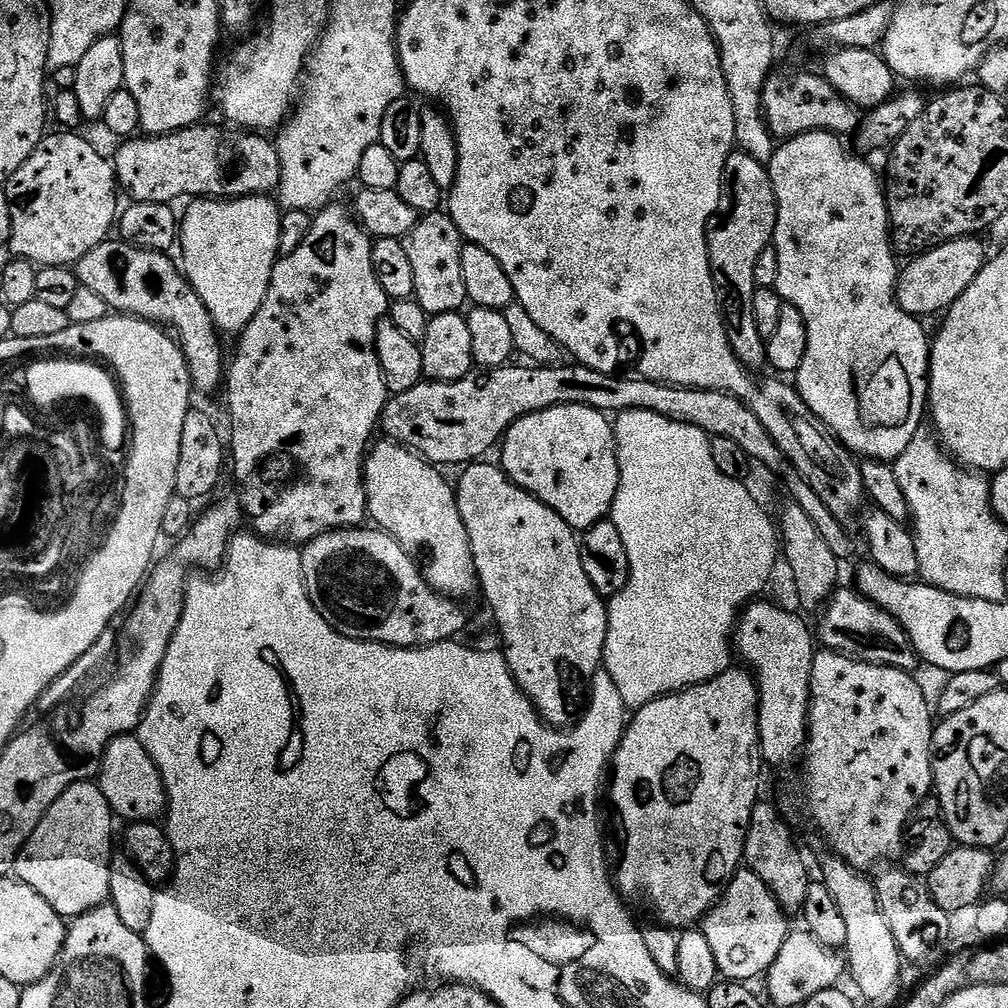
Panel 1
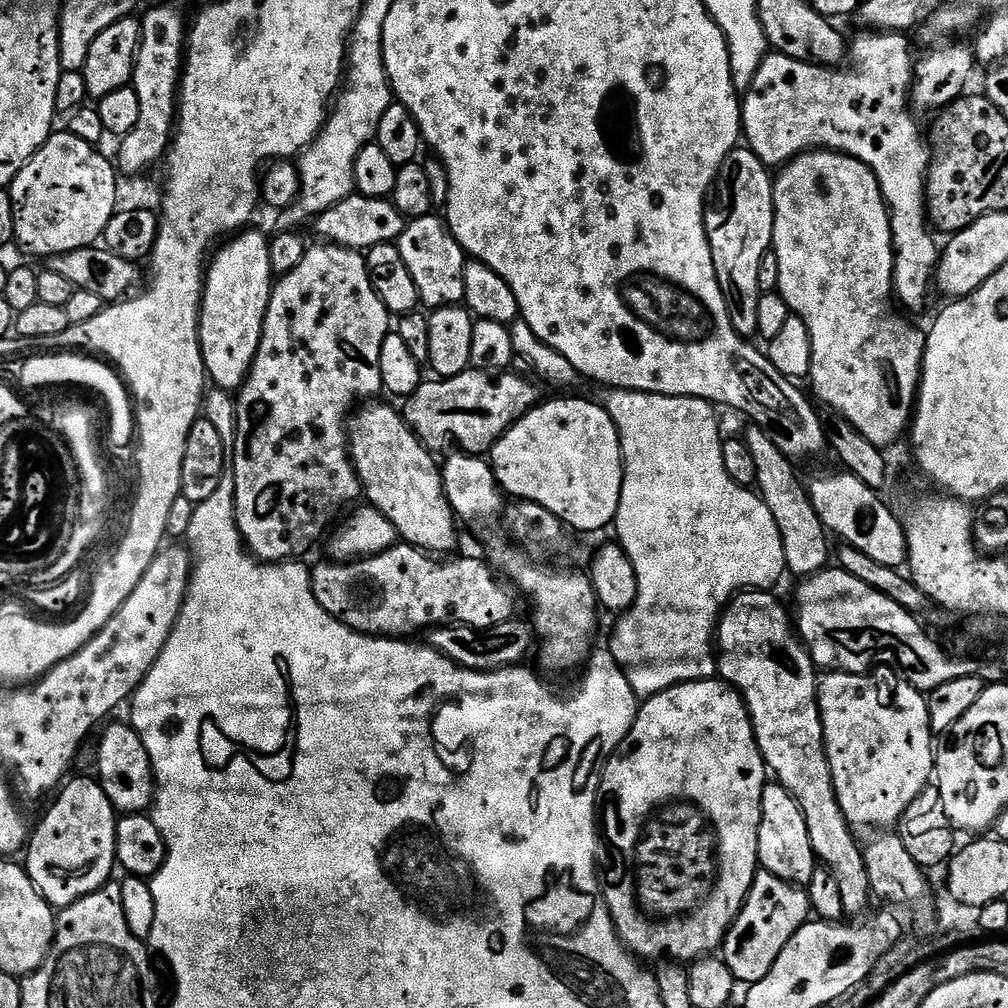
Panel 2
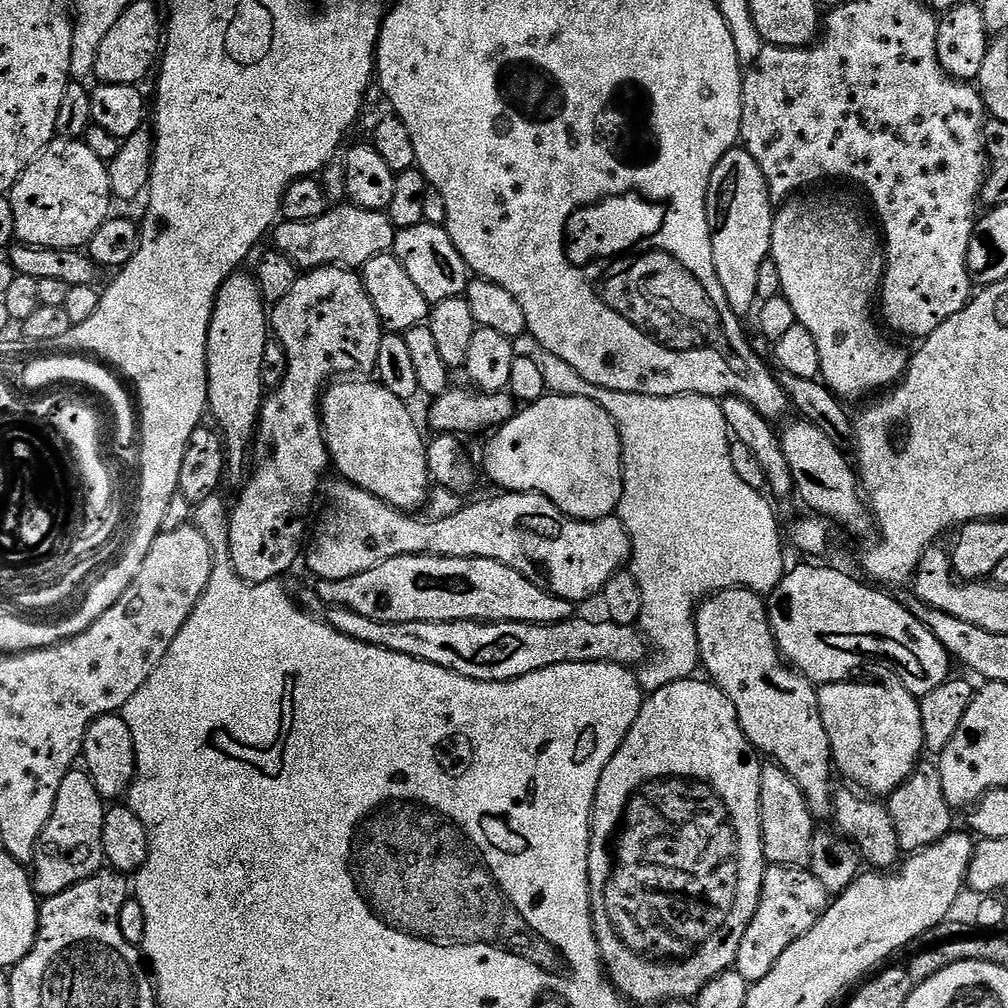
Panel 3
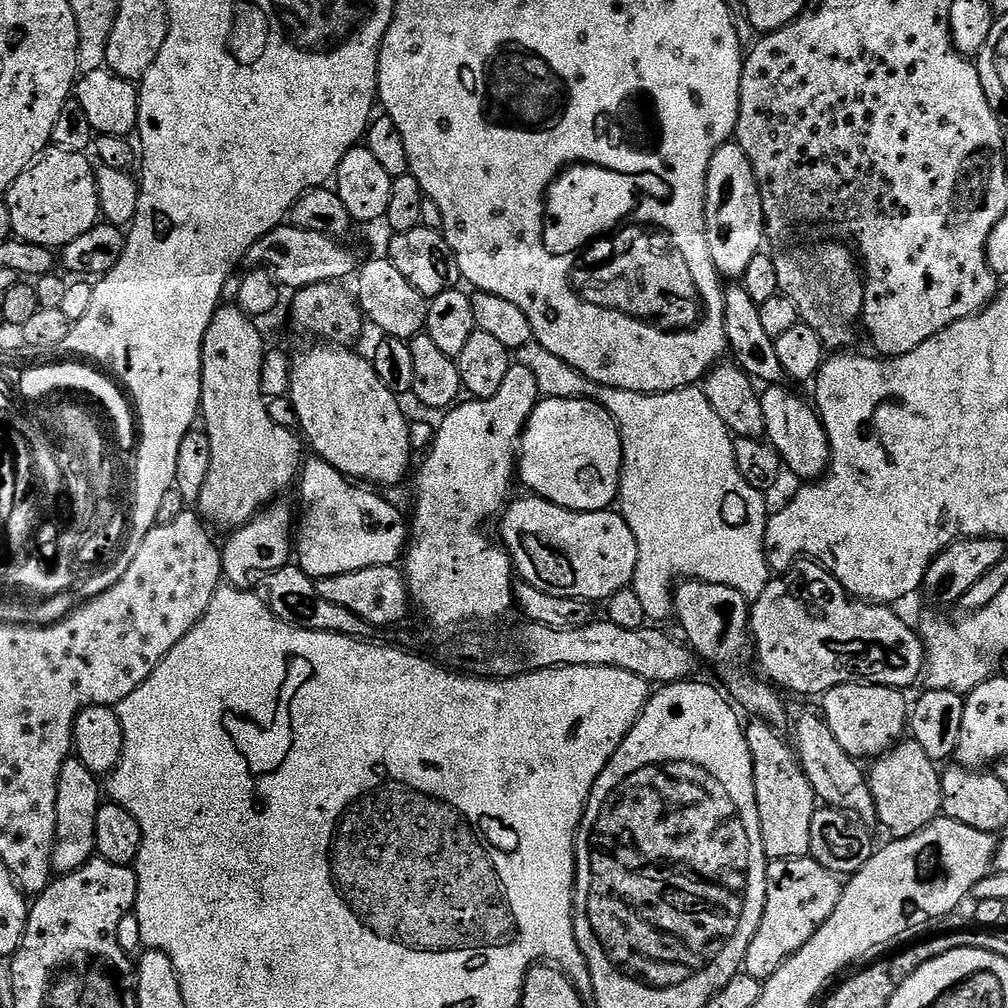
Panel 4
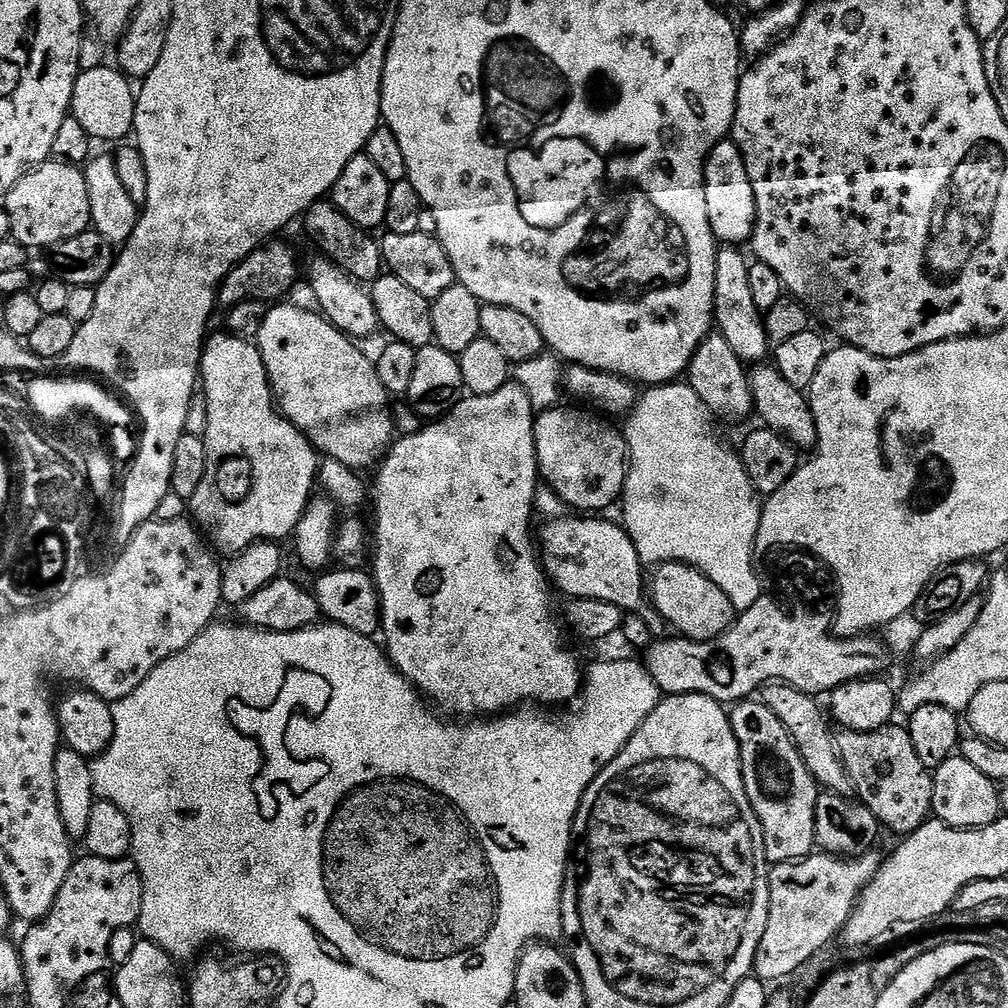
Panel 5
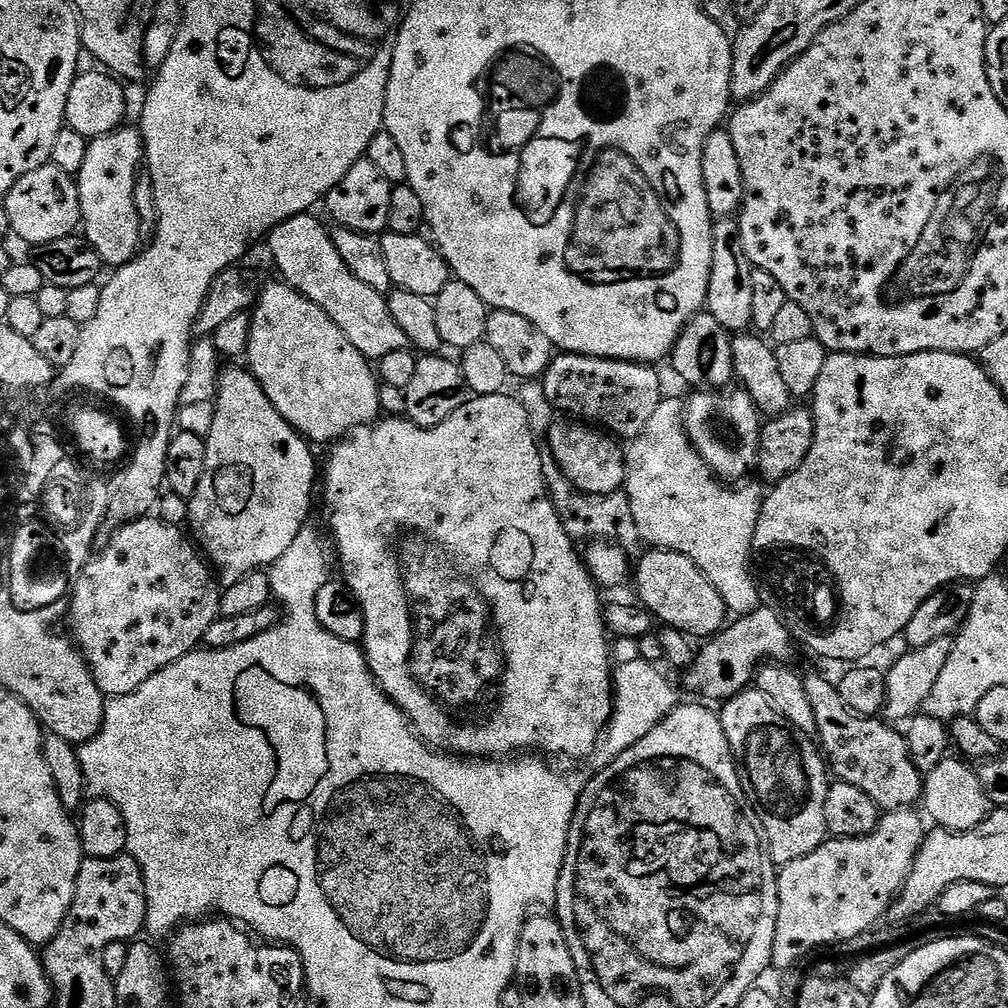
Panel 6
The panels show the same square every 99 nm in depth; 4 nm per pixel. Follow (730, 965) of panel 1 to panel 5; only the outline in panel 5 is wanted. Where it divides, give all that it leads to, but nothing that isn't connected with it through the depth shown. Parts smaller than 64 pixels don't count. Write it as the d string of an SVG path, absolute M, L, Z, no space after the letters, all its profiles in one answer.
M879 851L867 852L864 856L841 858L827 854L813 854L804 860L782 862L768 873L770 882L770 918L766 924L766 934L756 955L755 975L765 982L784 980L792 976L807 960L812 960L832 939L843 933L846 922L852 917L856 903L864 893L864 887L874 878L880 868L882 856Z

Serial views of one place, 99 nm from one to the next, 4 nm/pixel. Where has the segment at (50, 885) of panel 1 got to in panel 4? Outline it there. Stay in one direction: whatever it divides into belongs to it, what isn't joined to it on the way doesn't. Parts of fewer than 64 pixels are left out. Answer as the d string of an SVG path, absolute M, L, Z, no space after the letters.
M69 758L62 766L56 795L56 841L52 847L53 873L78 870L97 855L94 822L102 803L102 784L81 760Z

